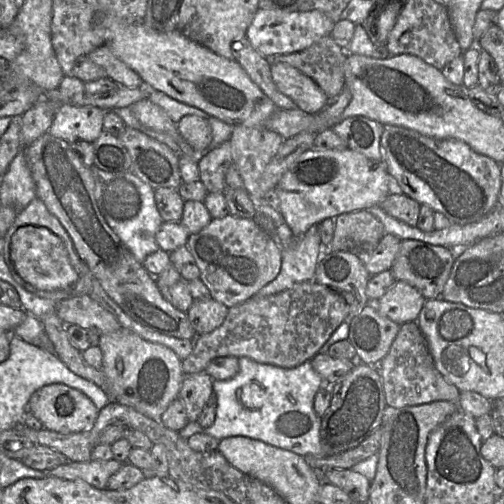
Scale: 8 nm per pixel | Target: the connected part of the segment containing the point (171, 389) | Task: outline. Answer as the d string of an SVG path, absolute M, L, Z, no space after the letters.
M123 327L99 336L98 347L103 358L101 371L109 382L112 401L131 407L153 420L160 420L169 404L179 395L185 377L182 361L172 349L144 340Z

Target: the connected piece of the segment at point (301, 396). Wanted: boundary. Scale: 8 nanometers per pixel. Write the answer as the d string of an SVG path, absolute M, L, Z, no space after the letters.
M248 357L238 358L239 371L229 380L213 380L213 394L217 401L214 422L208 427L201 427L198 422L190 422L179 430L181 437L187 439L197 433L205 433L218 440L230 436L245 436L262 441L271 446L291 451L299 456L323 456L320 444L321 417L313 409L316 393L323 387L324 380L313 369L311 360L294 368L282 368L271 364L258 363Z

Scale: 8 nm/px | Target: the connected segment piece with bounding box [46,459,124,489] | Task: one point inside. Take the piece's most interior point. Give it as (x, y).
(96, 473)

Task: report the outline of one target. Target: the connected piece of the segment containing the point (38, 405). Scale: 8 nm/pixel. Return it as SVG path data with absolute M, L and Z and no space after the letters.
M49 384L36 390L27 403L27 411L31 412L45 429L61 434L89 430L99 413L99 410L85 394L65 384Z

